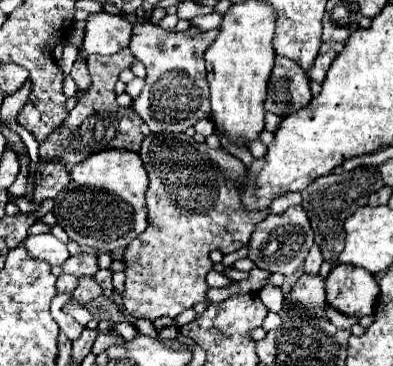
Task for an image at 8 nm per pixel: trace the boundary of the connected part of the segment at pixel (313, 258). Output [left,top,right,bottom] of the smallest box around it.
[304,243,324,273]

